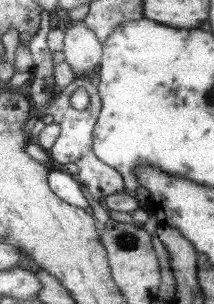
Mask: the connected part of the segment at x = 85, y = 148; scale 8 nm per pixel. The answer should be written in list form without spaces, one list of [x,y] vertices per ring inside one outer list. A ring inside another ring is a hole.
[[[90,75],[81,78],[75,78],[65,89],[61,89],[61,94],[49,100],[49,104],[41,106],[36,113],[36,118],[52,115],[54,122],[60,125],[60,134],[55,141],[55,145],[48,150],[51,153],[51,159],[56,163],[58,168],[65,168],[68,163],[75,163],[79,167],[79,174],[75,179],[87,187],[87,191],[95,201],[103,205],[103,201],[109,196],[125,191],[124,178],[121,172],[116,168],[109,167],[104,161],[99,160],[93,152],[93,128],[96,127],[97,118],[100,117],[100,111],[103,109],[103,100],[100,98],[99,87],[95,86],[90,79]],[[81,87],[89,93],[90,102],[85,110],[77,110],[73,107],[73,95],[81,91]]]

